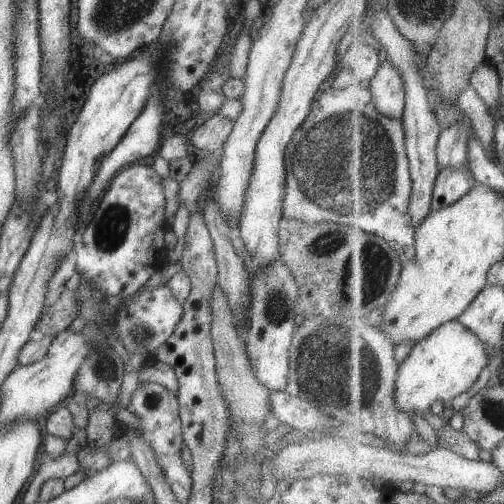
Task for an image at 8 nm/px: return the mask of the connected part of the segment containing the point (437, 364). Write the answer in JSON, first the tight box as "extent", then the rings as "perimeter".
{"extent":[395,320,487,416],"perimeter":[[[459,320],[447,321],[408,352],[395,382],[395,402],[405,414],[423,416],[429,409],[448,405],[453,398],[467,392],[487,364],[487,344]]]}

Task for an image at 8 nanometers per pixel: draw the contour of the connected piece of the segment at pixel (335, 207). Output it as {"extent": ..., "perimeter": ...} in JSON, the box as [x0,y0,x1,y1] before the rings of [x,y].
{"extent":[281,83,417,265],"perimeter":[[[329,83],[325,84],[311,102],[311,108],[305,116],[305,120],[297,126],[291,140],[287,143],[284,152],[284,193],[281,200],[281,214],[287,220],[295,220],[300,224],[310,224],[315,222],[335,222],[335,224],[345,224],[353,226],[354,229],[361,227],[368,233],[375,233],[383,237],[395,249],[400,256],[402,265],[411,262],[417,256],[417,229],[411,214],[409,214],[411,196],[413,192],[413,176],[409,170],[409,158],[407,158],[406,132],[402,120],[387,118],[383,116],[372,101],[372,92],[367,84],[352,84],[342,89],[333,88]]]}

